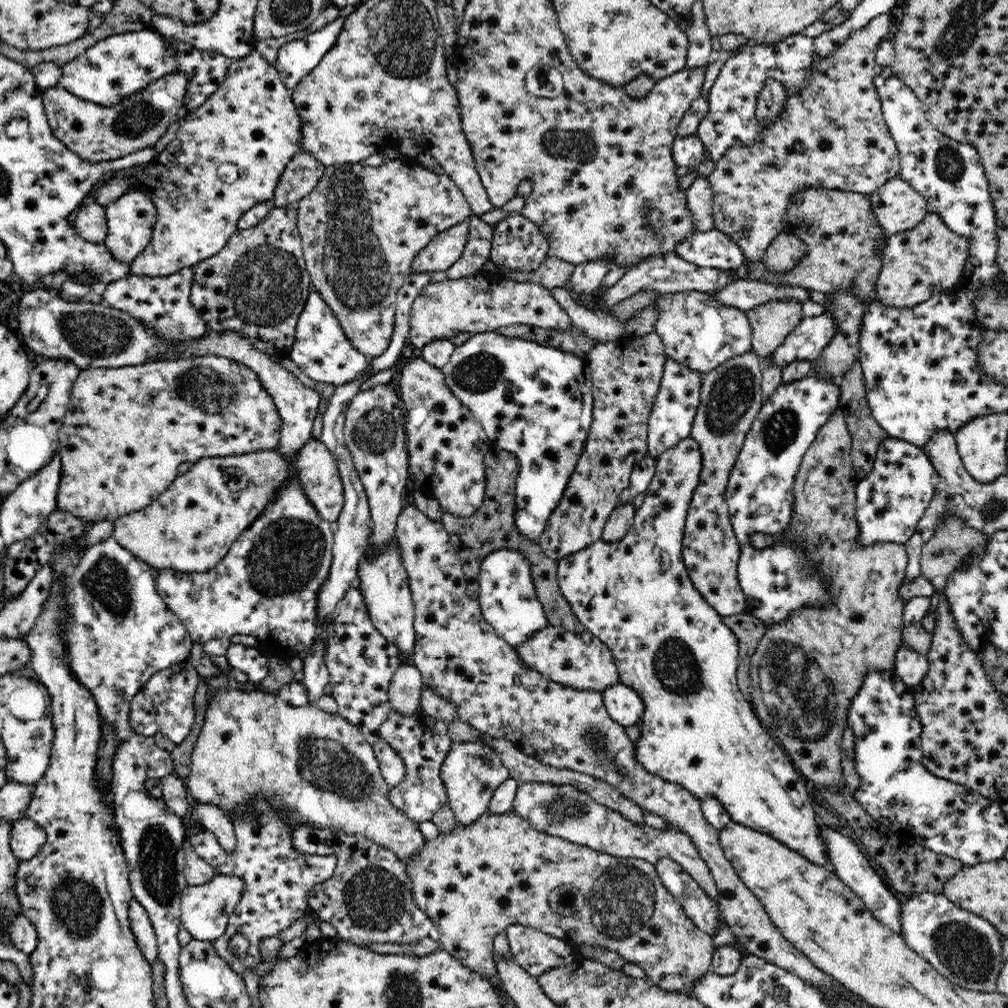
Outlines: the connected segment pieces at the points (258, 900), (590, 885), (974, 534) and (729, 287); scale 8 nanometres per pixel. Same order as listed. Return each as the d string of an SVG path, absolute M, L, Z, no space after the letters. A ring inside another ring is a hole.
M258 796L252 803L254 808L246 816L239 816L233 808L228 814L237 839L234 852L224 851L216 836L206 830L188 840L198 856L214 869L215 874L236 876L244 881L242 898L230 915L226 930L220 938L212 941L217 955L242 977L246 970L256 968L262 962L259 951L262 940L276 937L308 912L308 893L314 887L325 884L334 874L338 862L336 855L324 857L298 852L293 847L294 826L283 820L283 810L271 808L263 796ZM236 933L242 933L250 941L248 954L242 960L238 960L228 950L229 938Z
M513 809L507 810L502 814L486 812L470 826L460 825L452 833L441 832L441 836L438 836L438 838L427 840L424 848L418 850L418 854L414 858L410 858L408 862L404 862L404 865L406 865L408 877L412 881L412 897L414 897L416 905L434 921L434 925L438 929L436 937L442 944L442 948L462 962L464 966L482 976L490 977L497 974L493 940L498 932L505 930L510 925L526 925L559 939L564 939L570 945L587 944L614 950L626 962L638 964L644 970L646 977L652 979L654 984L666 991L692 995L691 988L696 978L711 971L711 960L716 947L712 936L698 929L696 924L688 918L683 906L666 890L654 864L647 860L618 858L606 854L604 851L597 851L580 844L574 844L568 840L543 834L543 831L532 828Z
M944 515L941 516L942 518L942 526L938 528L938 532L934 534L929 541L926 541L923 544L922 552L921 552L921 570L922 573L920 576L924 576L927 580L930 580L930 583L935 587L939 594L946 589L947 583L951 578L951 575L958 571L961 567L964 567L969 559L975 557L982 557L984 552L986 552L986 548L988 548L988 537L986 534L982 533L982 531L972 528L966 525L966 521L962 521L962 517L958 517L958 515L950 515L950 520L943 520Z
M736 278L720 290L711 292L718 302L724 306L752 310L759 304L778 299L794 299L800 303L810 300L808 288L798 288L789 284L770 284L762 281L752 281Z

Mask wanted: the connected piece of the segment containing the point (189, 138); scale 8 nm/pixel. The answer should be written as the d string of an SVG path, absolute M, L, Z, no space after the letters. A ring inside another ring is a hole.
M252 50L242 58L233 59L227 78L222 81L218 91L197 110L181 114L180 122L176 123L178 130L175 140L165 146L153 161L145 163L142 172L133 179L112 177L99 185L96 191L96 207L104 208L130 190L142 192L155 204L158 218L152 238L148 246L130 262L130 274L168 276L218 254L228 239L240 229L237 224L246 210L266 199L273 200L274 189L283 168L300 151L304 136L303 124L290 91L280 79L278 71L258 51ZM221 164L234 164L238 168L238 178L231 184L223 182L218 176L216 170Z

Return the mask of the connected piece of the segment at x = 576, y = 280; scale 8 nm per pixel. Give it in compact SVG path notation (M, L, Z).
M606 257L577 264L568 280L572 285L572 291L578 297L582 294L598 293L602 280L612 265Z

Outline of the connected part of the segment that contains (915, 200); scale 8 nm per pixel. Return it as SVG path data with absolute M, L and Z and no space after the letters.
M894 177L868 194L878 224L887 237L912 230L927 216L927 200L905 180Z

